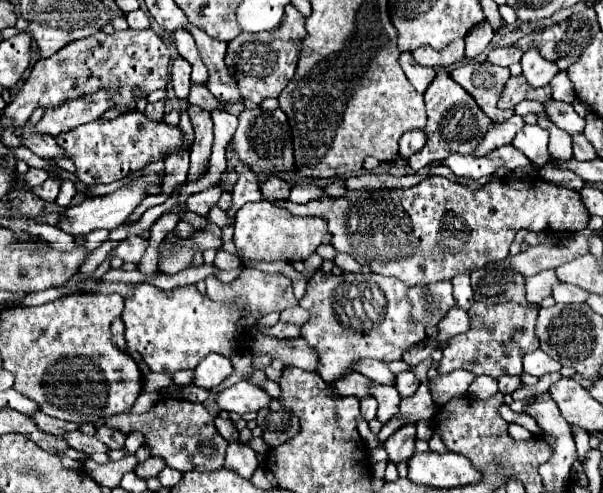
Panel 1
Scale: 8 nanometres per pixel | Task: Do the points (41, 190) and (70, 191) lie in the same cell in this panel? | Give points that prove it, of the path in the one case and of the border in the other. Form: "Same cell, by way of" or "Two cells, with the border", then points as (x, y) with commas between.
Two cells, with the border (54, 202), (56, 198), (59, 196), (59, 192), (61, 190), (61, 179)

